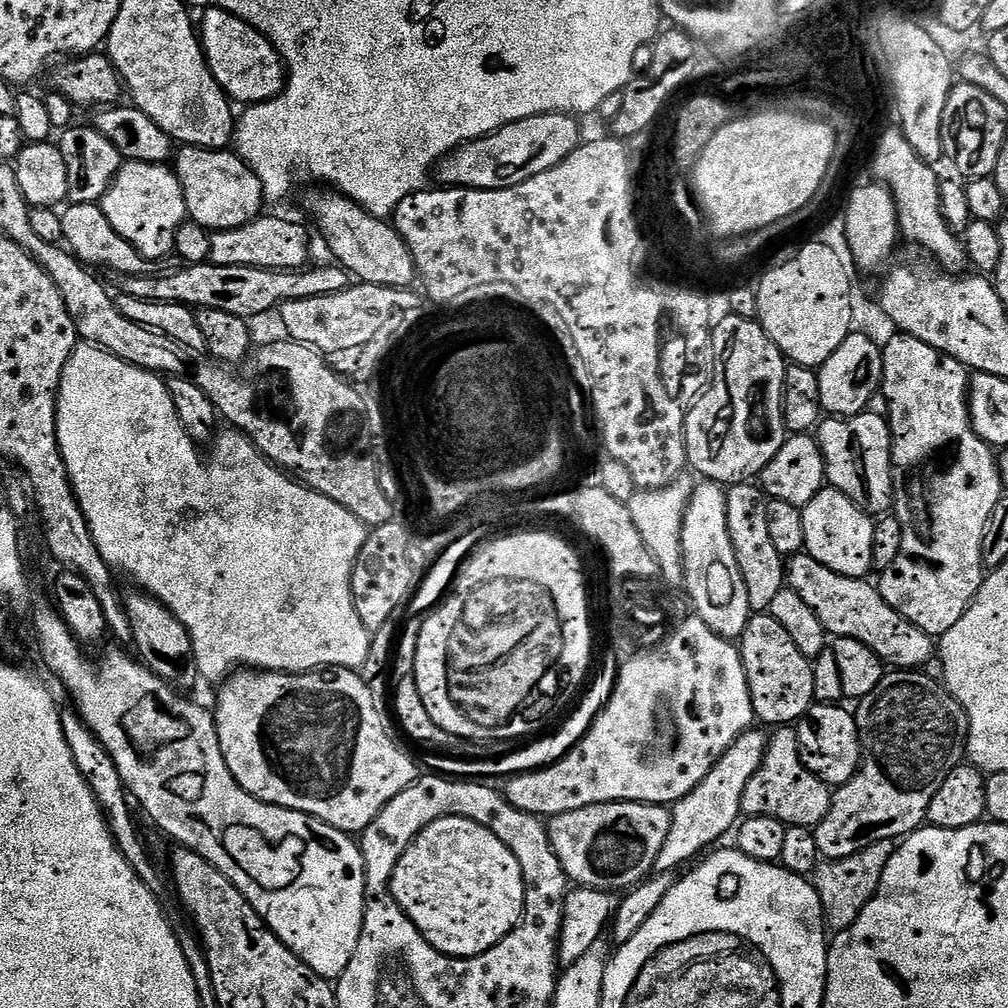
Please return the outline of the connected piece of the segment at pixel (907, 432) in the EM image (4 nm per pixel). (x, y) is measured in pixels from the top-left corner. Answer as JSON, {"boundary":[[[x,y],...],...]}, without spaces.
{"boundary":[[[895,334],[883,345],[884,378],[882,397],[888,403],[886,419],[892,432],[892,478],[894,515],[902,526],[902,546],[898,558],[879,573],[882,598],[918,630],[939,638],[966,614],[982,586],[986,569],[982,562],[982,534],[994,514],[1006,485],[1000,481],[997,453],[972,428],[968,416],[969,369],[945,352],[926,346],[913,336]]]}

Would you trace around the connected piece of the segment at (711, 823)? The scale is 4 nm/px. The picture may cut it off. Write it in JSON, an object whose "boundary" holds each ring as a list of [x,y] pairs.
{"boundary":[[[756,731],[743,732],[726,750],[726,754],[722,754],[720,761],[710,770],[710,774],[706,774],[706,778],[702,778],[702,782],[698,782],[698,786],[694,786],[690,794],[671,805],[670,832],[656,858],[656,872],[675,873],[676,868],[683,869],[683,864],[687,860],[696,855],[699,857],[705,850],[720,842],[715,840],[722,839],[727,832],[729,835],[735,829],[742,816],[740,803],[746,790],[746,782],[750,782],[750,778],[758,770],[770,739],[767,731]]]}

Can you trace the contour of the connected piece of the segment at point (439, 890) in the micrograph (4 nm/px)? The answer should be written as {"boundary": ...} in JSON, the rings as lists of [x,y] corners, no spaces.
{"boundary":[[[443,816],[426,826],[402,858],[393,863],[388,879],[389,895],[403,907],[423,937],[447,956],[460,959],[481,956],[508,936],[524,916],[521,863],[497,835],[465,816]]]}

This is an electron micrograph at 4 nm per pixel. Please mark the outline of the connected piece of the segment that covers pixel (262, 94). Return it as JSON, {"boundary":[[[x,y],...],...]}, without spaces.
{"boundary":[[[209,8],[203,16],[198,35],[204,46],[204,57],[229,100],[240,106],[251,106],[279,96],[286,83],[286,69],[278,49],[257,28],[224,8]]]}

